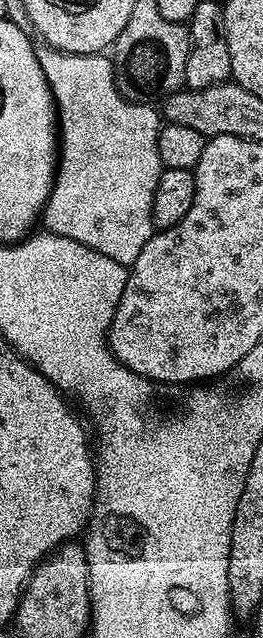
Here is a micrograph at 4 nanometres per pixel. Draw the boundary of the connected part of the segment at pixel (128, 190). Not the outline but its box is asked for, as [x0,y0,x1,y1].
[33,40,163,267]

